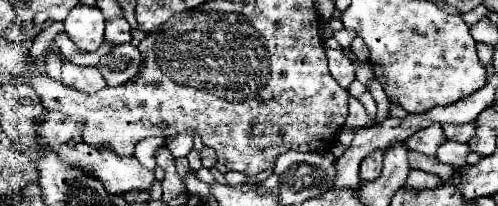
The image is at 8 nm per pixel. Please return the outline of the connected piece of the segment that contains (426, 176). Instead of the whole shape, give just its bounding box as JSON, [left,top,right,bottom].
[405,170,443,190]

